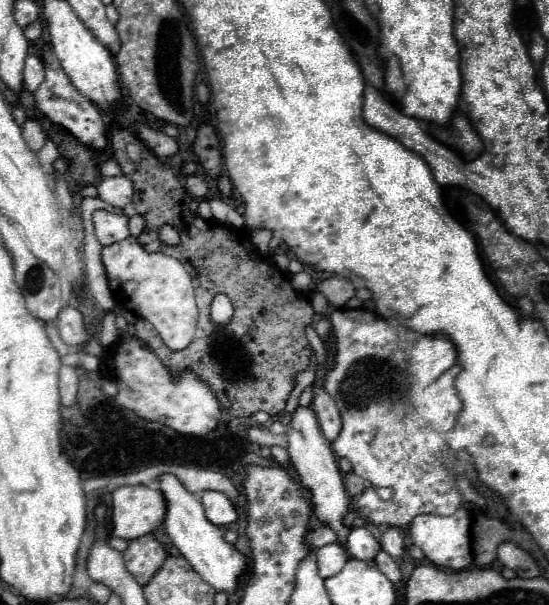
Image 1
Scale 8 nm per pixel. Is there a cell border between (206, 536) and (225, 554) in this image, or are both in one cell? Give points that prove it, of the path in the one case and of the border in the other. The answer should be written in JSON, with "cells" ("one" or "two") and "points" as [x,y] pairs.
{"cells":"one","points":[[217,544]]}

